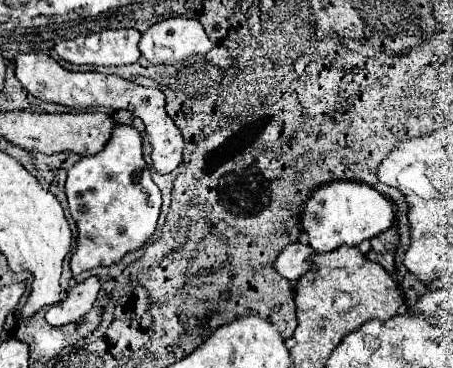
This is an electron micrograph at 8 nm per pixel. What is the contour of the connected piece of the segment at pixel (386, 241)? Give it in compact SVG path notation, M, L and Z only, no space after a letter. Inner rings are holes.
M395 228L385 230L381 236L375 236L375 240L371 240L371 246L377 254L385 254L385 252L395 252L399 248L399 234Z

